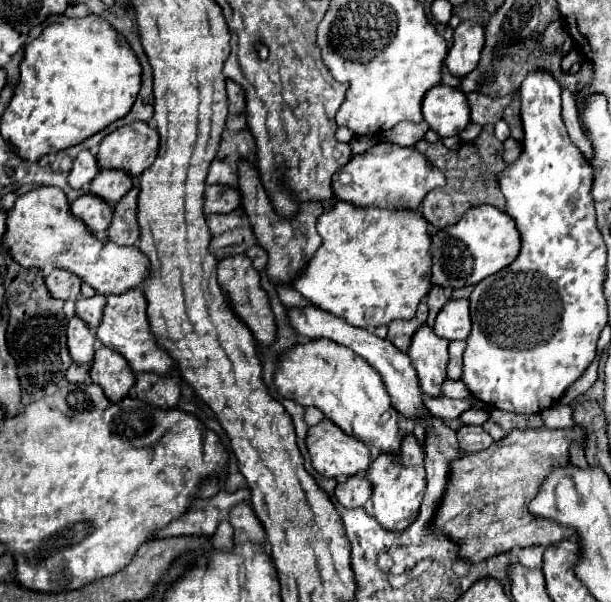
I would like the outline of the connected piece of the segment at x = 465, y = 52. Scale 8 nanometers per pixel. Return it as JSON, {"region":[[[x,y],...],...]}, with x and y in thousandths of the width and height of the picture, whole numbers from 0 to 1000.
{"region":[[[758,33],[745,47],[745,66],[728,100],[735,120],[745,126],[768,123],[784,106],[791,73],[794,73],[791,43],[777,33]]]}

